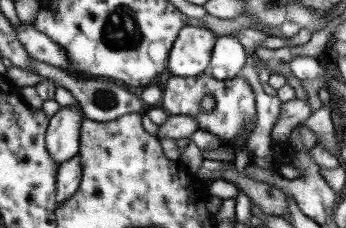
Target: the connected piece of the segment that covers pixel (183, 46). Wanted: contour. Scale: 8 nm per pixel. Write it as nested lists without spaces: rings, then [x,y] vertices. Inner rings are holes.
[[[185,25],[172,42],[167,72],[177,77],[194,77],[209,64],[216,35],[203,27]]]

